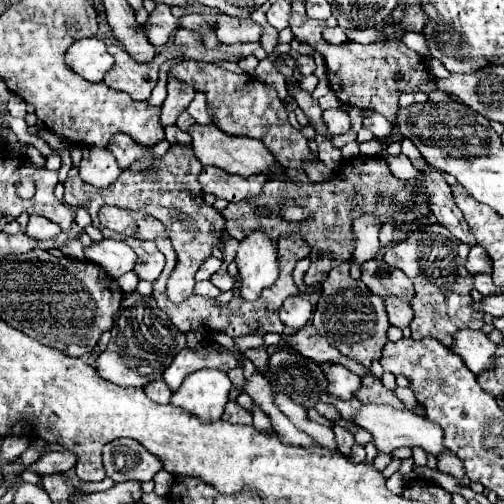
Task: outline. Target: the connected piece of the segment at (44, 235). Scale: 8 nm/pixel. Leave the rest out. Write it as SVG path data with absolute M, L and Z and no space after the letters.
M30 216L28 222L28 236L34 240L48 240L48 238L56 238L60 234L60 226L54 224L52 220L44 218L44 216Z

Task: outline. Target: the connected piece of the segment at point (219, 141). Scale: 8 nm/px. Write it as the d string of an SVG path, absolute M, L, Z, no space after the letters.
M194 124L188 134L192 136L194 144L194 156L202 162L202 164L210 164L210 166L218 166L226 172L238 174L238 176L252 176L258 172L268 172L270 166L276 166L276 160L272 158L272 154L268 154L266 146L260 140L252 140L252 138L244 138L244 136L230 136L224 134L222 130L218 130L214 124Z

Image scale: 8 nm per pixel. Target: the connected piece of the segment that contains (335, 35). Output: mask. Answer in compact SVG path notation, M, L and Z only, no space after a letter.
M336 26L336 28L324 28L322 38L324 38L328 44L342 44L342 42L348 40L346 34L344 34L344 30L342 30L340 26Z

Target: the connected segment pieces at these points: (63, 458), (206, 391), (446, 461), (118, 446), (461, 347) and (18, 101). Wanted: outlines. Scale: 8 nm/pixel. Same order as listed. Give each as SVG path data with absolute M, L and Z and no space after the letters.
M62 450L62 452L48 452L44 454L38 462L30 464L28 470L34 470L38 472L40 476L44 474L54 474L54 472L68 472L72 466L76 466L78 462L78 456L70 450Z
M206 368L186 376L182 386L172 394L172 404L198 416L202 422L216 422L222 416L228 392L232 388L224 370Z
M444 450L444 452L440 452L438 456L438 470L440 472L446 472L446 474L452 474L454 478L458 478L462 484L470 484L470 480L468 480L468 476L466 476L466 470L464 470L464 464L462 464L462 460L454 454L454 452L450 452L450 450Z
M118 438L114 442L108 442L104 446L104 468L106 474L114 482L126 482L126 480L138 480L148 482L154 478L158 470L162 470L160 460L144 446L140 446L132 438Z
M458 330L452 336L452 348L474 374L480 374L494 362L496 344L488 342L482 330Z
M12 96L10 102L8 102L8 110L14 118L24 118L26 116L26 102L20 98L20 96Z

